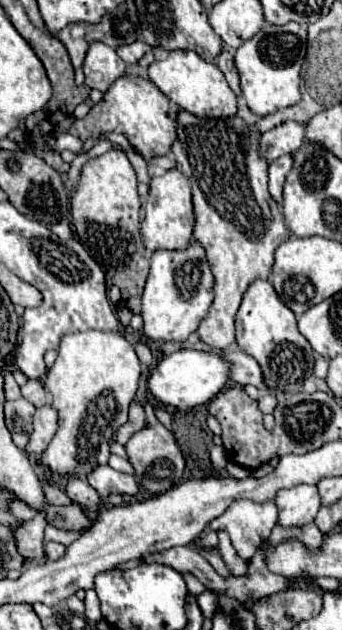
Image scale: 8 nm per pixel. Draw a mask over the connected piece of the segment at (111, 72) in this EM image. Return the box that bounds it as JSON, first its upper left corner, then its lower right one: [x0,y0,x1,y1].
[83,42,125,92]

